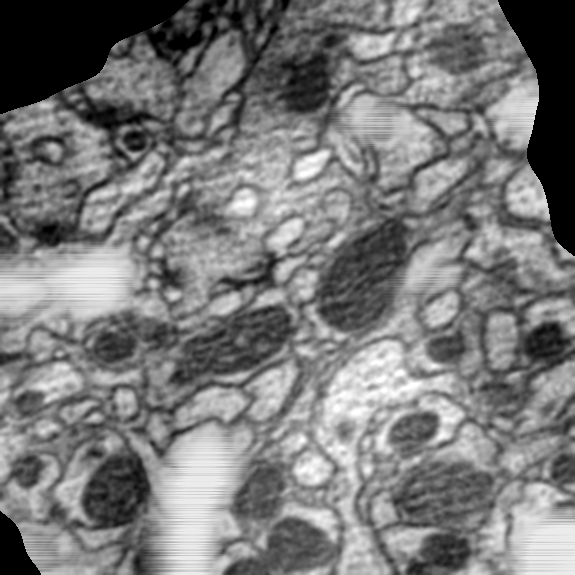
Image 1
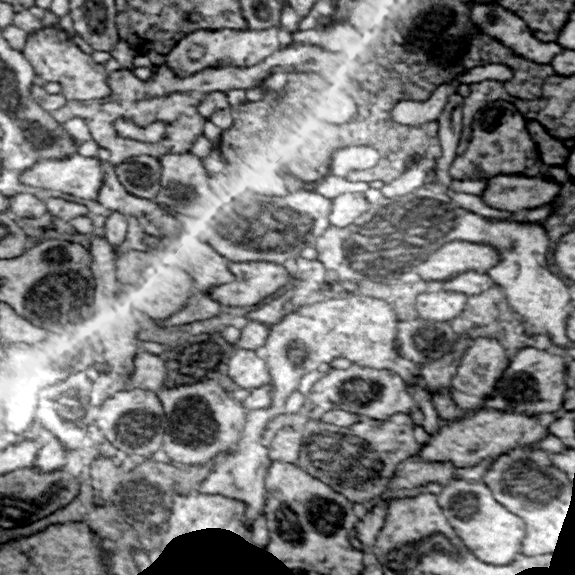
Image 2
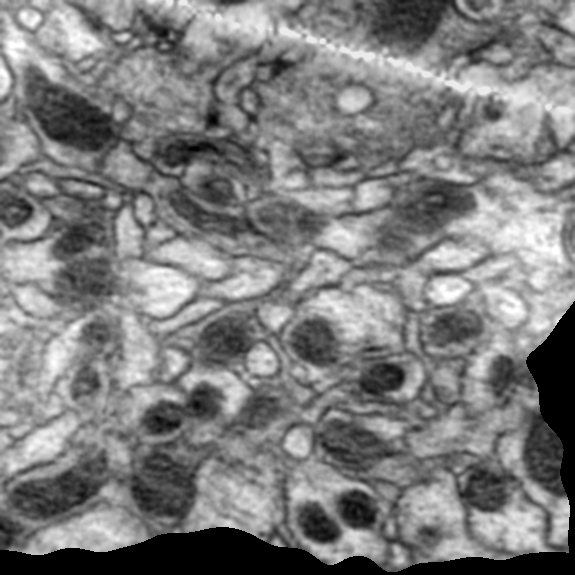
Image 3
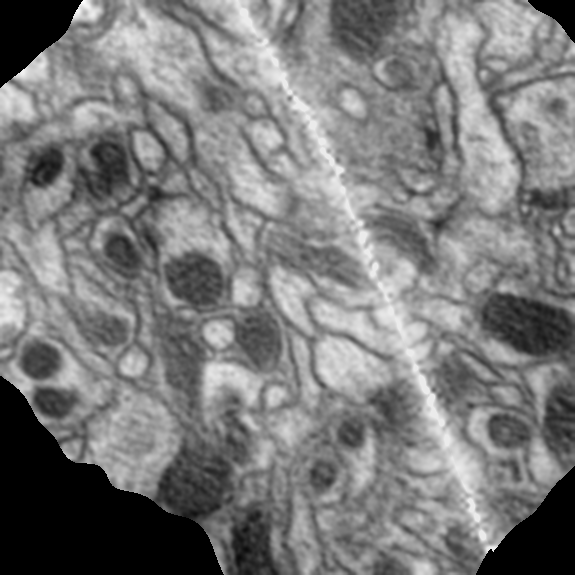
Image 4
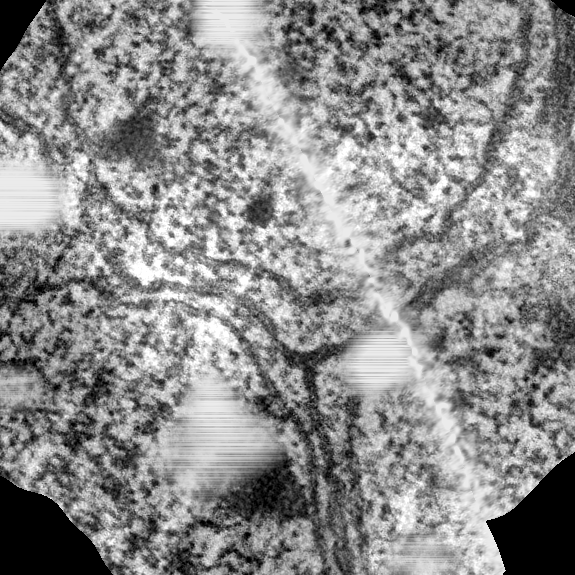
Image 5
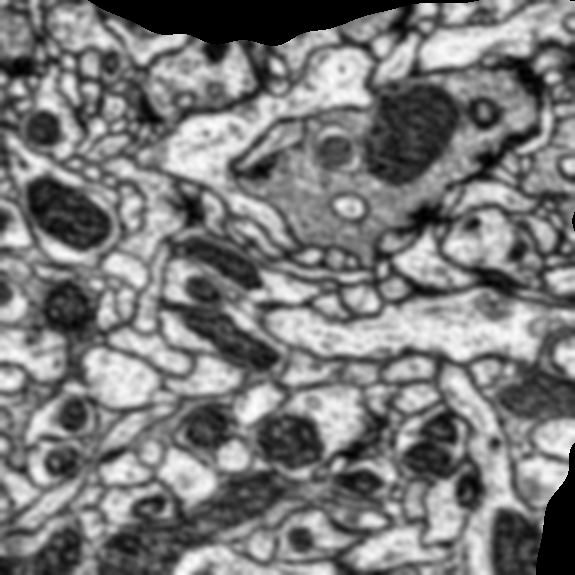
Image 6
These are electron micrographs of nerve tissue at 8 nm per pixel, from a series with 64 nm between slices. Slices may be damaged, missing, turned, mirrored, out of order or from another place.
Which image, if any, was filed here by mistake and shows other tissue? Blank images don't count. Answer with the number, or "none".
5

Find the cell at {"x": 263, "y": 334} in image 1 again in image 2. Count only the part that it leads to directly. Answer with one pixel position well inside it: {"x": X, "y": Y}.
{"x": 271, "y": 229}

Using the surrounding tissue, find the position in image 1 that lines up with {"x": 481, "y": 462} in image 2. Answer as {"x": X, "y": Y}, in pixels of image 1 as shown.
{"x": 557, "y": 422}

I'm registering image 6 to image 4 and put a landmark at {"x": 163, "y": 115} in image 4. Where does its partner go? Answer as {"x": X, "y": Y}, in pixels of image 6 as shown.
{"x": 437, "y": 364}

